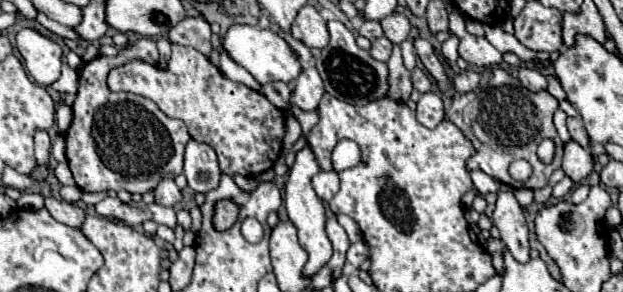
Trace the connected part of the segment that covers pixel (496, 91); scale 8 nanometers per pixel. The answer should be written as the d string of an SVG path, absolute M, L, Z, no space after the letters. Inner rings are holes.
M485 68L481 74L481 84L475 92L467 94L455 94L453 104L447 112L449 120L463 130L463 134L473 142L477 148L477 154L467 160L469 170L483 170L491 178L499 180L501 184L507 184L511 188L543 188L549 182L549 176L561 166L563 156L563 142L557 136L557 130L553 126L553 112L559 108L559 100L553 98L549 92L529 92L517 78L507 74L503 68ZM531 126L531 128L529 128ZM543 138L551 138L557 144L557 154L551 164L543 164L535 150L537 144ZM513 160L527 160L533 166L533 176L523 184L515 182L509 176L509 164Z

